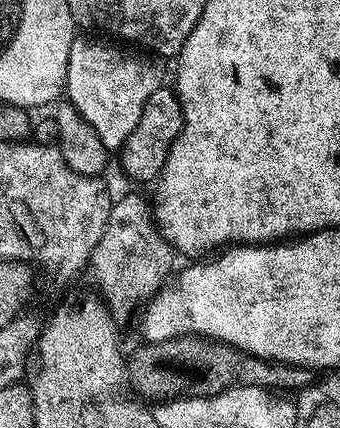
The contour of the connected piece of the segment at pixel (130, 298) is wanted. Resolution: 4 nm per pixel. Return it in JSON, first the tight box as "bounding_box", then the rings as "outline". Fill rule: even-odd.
{"bounding_box":[89,194,176,324],"outline":[[[131,194],[114,203],[103,238],[92,251],[89,263],[90,271],[95,271],[96,284],[105,291],[103,300],[114,321],[124,324],[137,306],[139,308],[141,303],[164,287],[175,258],[176,251],[157,227],[150,201]]]}

